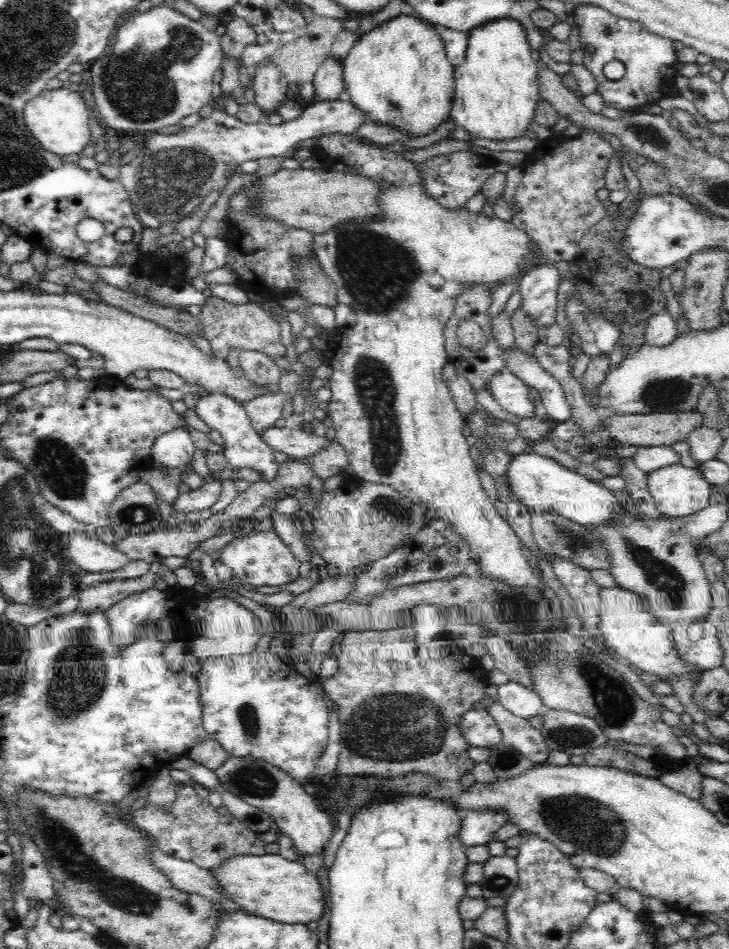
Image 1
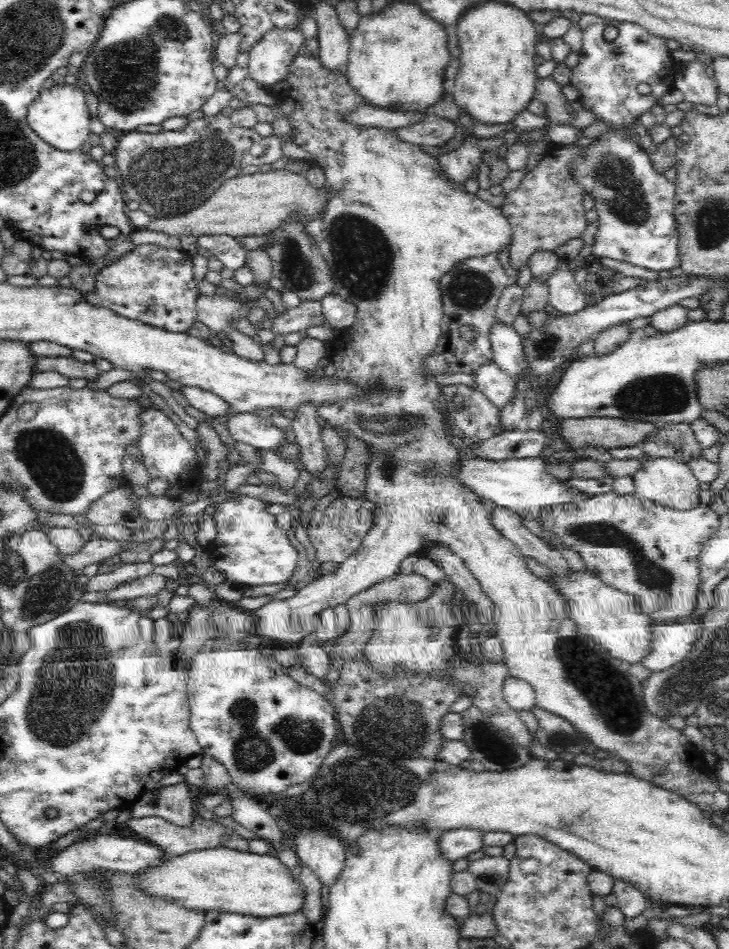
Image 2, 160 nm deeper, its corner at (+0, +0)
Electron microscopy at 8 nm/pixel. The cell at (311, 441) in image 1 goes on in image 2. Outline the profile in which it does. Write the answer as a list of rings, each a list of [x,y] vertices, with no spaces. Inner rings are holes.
[[[256,412],[233,414],[228,418],[225,426],[235,442],[240,441],[254,448],[272,450],[284,442],[280,428],[275,427],[269,419]]]

